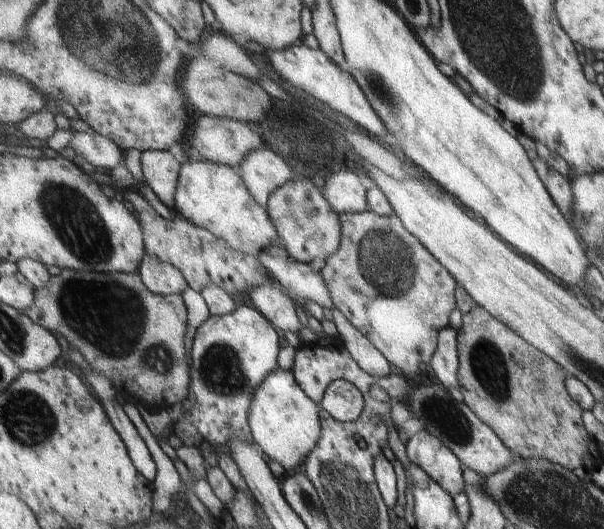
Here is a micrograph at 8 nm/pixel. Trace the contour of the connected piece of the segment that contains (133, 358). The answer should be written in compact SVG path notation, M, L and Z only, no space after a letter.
M62 270L59 275L51 278L48 287L35 290L35 303L26 311L33 321L50 329L53 333L58 332L58 336L63 336L69 344L77 349L85 357L88 364L94 369L101 369L110 380L114 380L118 390L128 390L140 398L148 408L152 406L166 406L182 404L189 396L189 386L191 383L191 364L188 364L188 354L186 354L186 338L188 338L188 310L186 310L185 298L181 294L160 295L152 292L142 280L138 273L105 273L104 271L74 272L74 270Z

